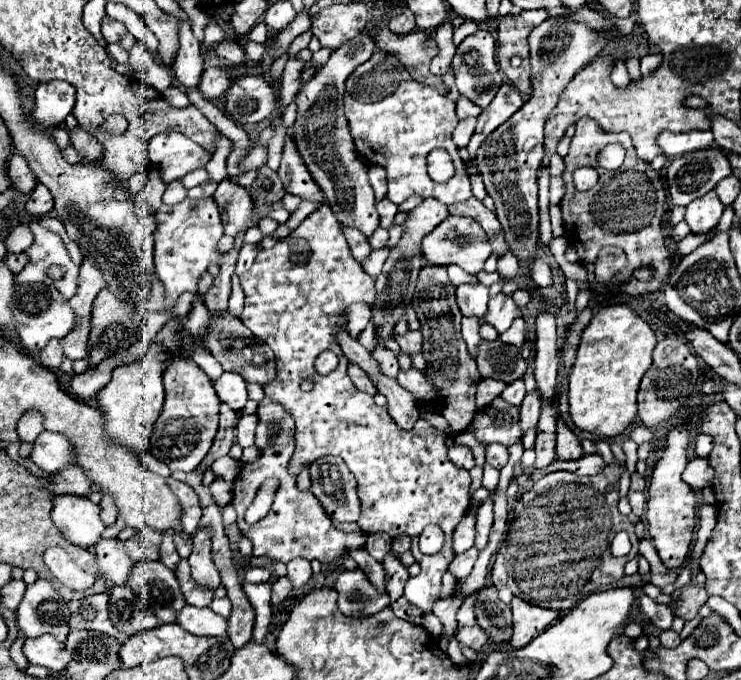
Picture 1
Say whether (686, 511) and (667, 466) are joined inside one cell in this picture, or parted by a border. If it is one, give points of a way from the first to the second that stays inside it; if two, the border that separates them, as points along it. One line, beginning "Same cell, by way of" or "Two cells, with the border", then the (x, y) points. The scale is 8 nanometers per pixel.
Same cell, by way of (684, 510)

